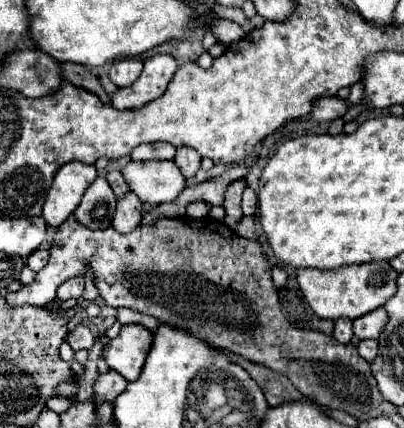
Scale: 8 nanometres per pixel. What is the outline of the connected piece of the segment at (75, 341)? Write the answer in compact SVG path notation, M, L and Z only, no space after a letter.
M78 325L74 331L68 333L66 341L76 351L76 349L90 349L94 343L94 337L86 325Z

